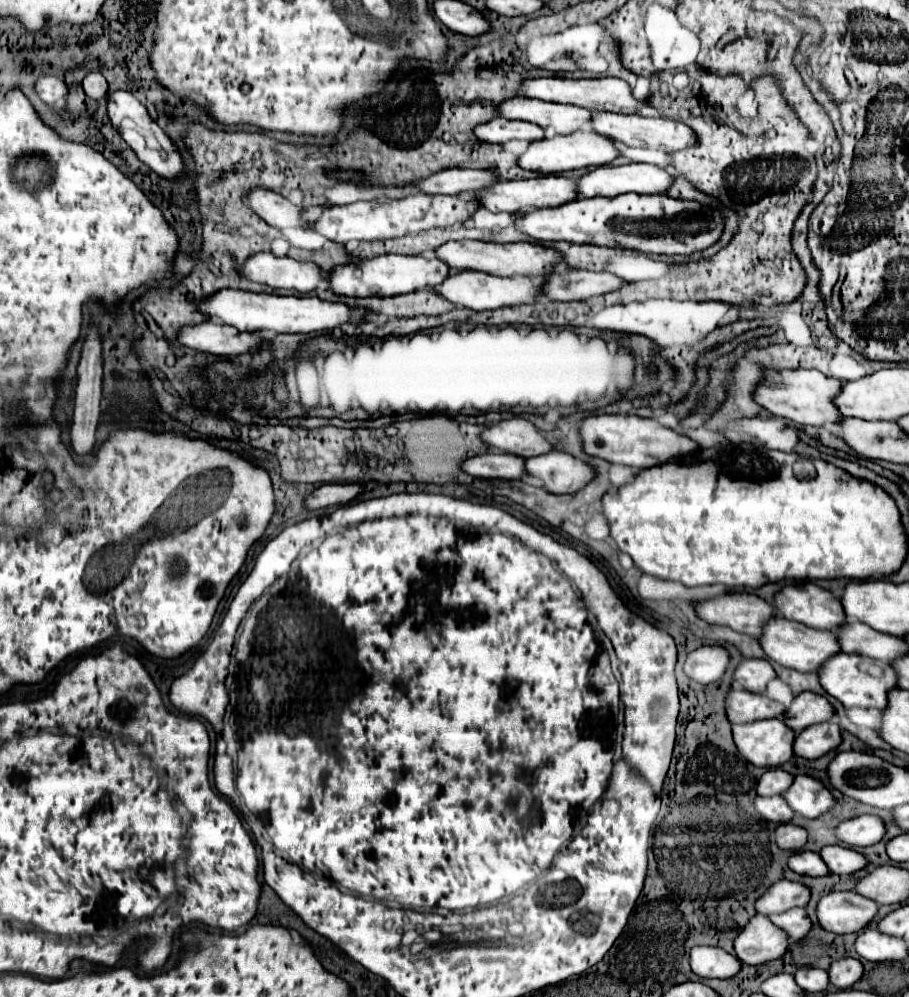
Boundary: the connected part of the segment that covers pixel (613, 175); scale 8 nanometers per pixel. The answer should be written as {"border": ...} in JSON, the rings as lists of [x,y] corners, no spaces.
{"border":[[[628,163],[604,165],[578,179],[584,197],[616,197],[622,193],[666,193],[674,185],[674,175],[660,165]]]}

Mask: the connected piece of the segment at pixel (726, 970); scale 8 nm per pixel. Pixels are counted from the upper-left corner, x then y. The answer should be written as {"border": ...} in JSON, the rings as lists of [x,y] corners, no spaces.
{"border":[[[692,947],[690,965],[698,977],[730,979],[740,971],[742,961],[720,947]]]}

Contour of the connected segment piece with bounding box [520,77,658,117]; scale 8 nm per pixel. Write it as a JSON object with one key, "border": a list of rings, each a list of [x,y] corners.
{"border":[[[548,77],[548,79],[532,79],[526,81],[520,89],[520,95],[524,97],[536,97],[536,99],[544,99],[544,101],[554,101],[554,103],[570,103],[576,107],[586,107],[592,111],[610,111],[610,113],[624,113],[624,115],[642,115],[642,117],[654,117],[658,115],[658,111],[646,101],[646,99],[636,99],[630,91],[630,85],[622,79],[616,77],[604,77],[604,79],[556,79],[556,77]]]}

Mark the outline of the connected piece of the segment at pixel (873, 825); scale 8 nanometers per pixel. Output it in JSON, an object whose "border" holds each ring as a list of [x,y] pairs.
{"border":[[[860,815],[842,823],[836,835],[850,847],[868,847],[882,841],[886,825],[878,815]]]}

